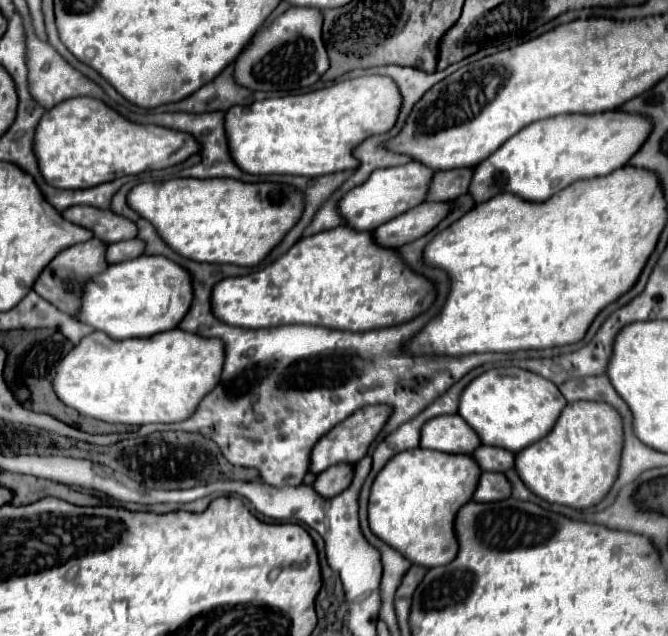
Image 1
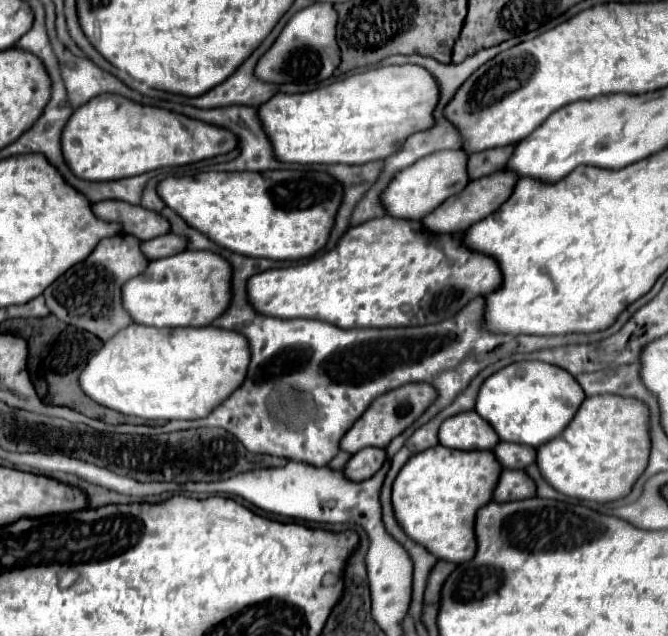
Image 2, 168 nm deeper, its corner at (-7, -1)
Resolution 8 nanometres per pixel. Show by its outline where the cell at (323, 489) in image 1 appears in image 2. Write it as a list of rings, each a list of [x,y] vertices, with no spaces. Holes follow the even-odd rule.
[[[367,447],[359,453],[355,453],[343,467],[343,475],[349,479],[349,481],[365,481],[369,477],[373,477],[379,467],[383,465],[385,461],[385,451],[383,449],[375,449],[375,447]]]

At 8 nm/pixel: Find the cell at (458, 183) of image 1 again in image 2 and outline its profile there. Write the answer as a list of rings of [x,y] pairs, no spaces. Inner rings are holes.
[[[507,145],[503,149],[487,149],[483,153],[473,153],[467,161],[467,173],[469,181],[475,181],[479,177],[491,175],[495,171],[501,171],[513,151],[513,145]]]

